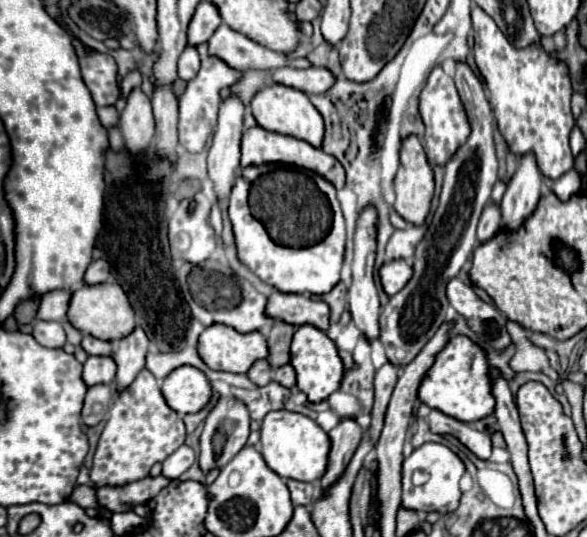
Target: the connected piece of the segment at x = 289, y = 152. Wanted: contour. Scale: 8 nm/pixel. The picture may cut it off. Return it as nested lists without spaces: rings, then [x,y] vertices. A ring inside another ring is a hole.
[[[261,126],[249,128],[243,134],[243,142],[241,142],[241,166],[251,166],[251,164],[265,164],[265,162],[285,162],[285,164],[295,164],[299,168],[307,168],[313,170],[317,174],[321,174],[325,180],[329,180],[337,190],[345,186],[345,170],[343,166],[337,162],[337,158],[325,154],[321,148],[313,148],[311,144],[307,144],[305,140],[293,138],[293,136],[283,136],[277,132],[267,132]]]

